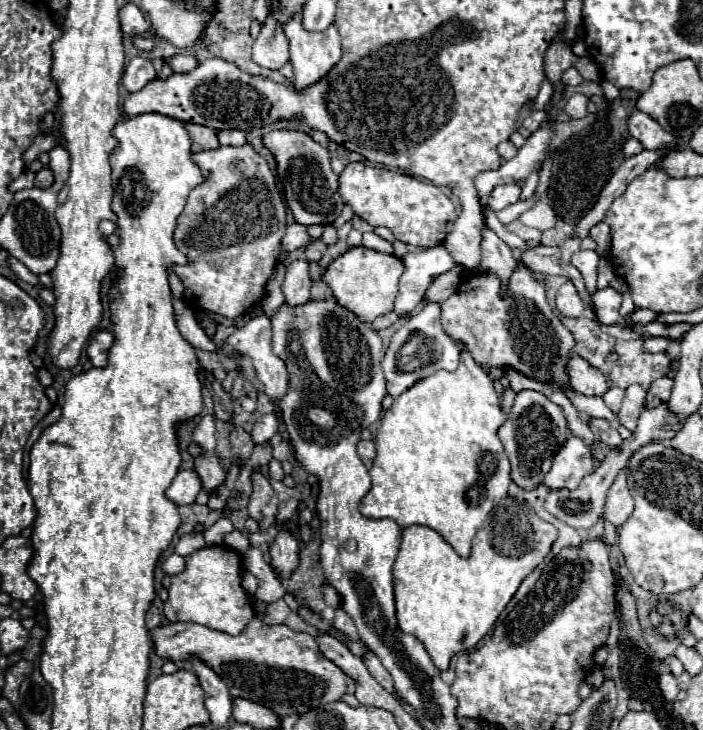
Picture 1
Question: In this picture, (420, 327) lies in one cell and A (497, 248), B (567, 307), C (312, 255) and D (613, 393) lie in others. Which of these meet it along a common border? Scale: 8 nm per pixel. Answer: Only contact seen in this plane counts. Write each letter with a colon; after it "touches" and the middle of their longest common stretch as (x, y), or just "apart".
A: apart
B: apart
C: apart
D: apart

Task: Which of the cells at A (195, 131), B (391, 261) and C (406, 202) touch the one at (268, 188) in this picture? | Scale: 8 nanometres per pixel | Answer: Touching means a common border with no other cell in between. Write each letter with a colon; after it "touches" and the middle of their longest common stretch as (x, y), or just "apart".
A: touches (205, 149)
B: apart
C: apart

